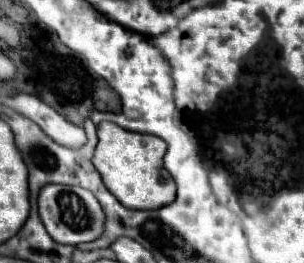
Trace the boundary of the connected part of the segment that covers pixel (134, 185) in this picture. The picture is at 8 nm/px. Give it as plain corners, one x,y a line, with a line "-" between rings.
103,121
97,125
99,143
93,155
93,165
101,173
107,189
129,209
159,209
175,199
175,181
163,167
167,143
155,135
139,135

